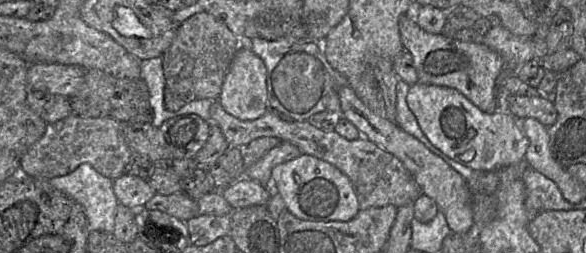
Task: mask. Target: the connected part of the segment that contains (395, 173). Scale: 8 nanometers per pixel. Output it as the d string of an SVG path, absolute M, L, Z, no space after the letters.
M217 99L212 102L209 112L210 121L221 129L231 147L243 148L261 137L277 137L297 146L302 154L315 156L334 165L350 179L360 209L386 205L399 208L403 205L414 204L422 194L418 184L396 156L363 136L356 140L348 140L335 130L324 131L312 126L307 120L286 119L271 109L258 119L240 120L227 113Z

